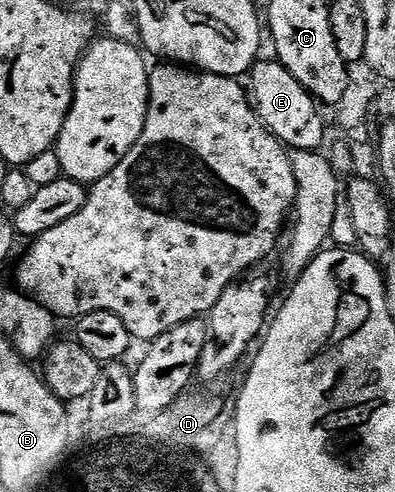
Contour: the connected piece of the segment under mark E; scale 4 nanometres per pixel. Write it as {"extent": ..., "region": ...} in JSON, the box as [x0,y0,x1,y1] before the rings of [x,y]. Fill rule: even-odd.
{"extent":[247,59,325,152],"region":[[[258,59],[247,73],[247,91],[257,117],[267,126],[286,149],[298,152],[312,152],[322,147],[325,140],[325,120],[321,117],[322,109],[297,79],[276,59]]]}

